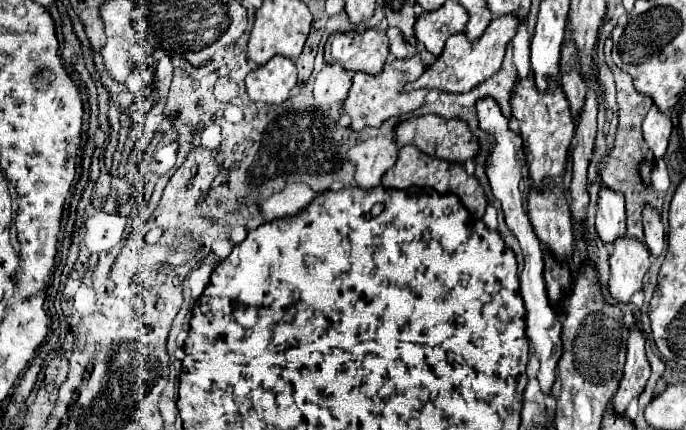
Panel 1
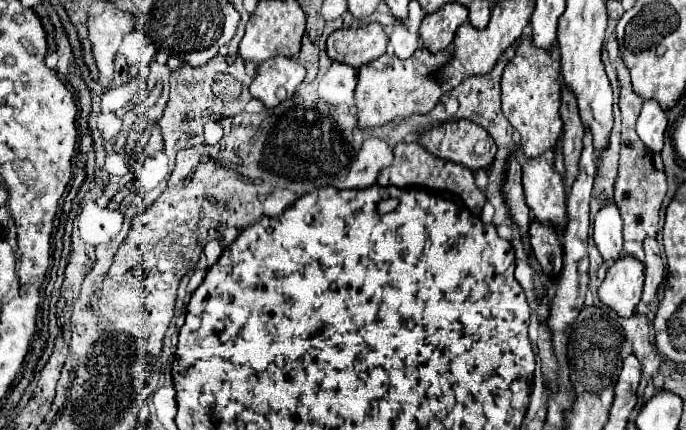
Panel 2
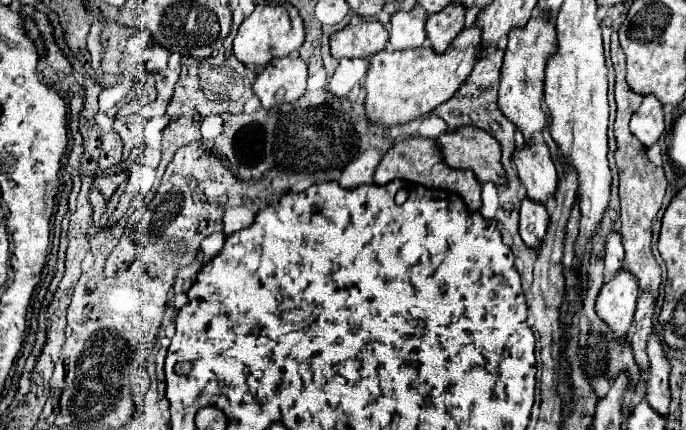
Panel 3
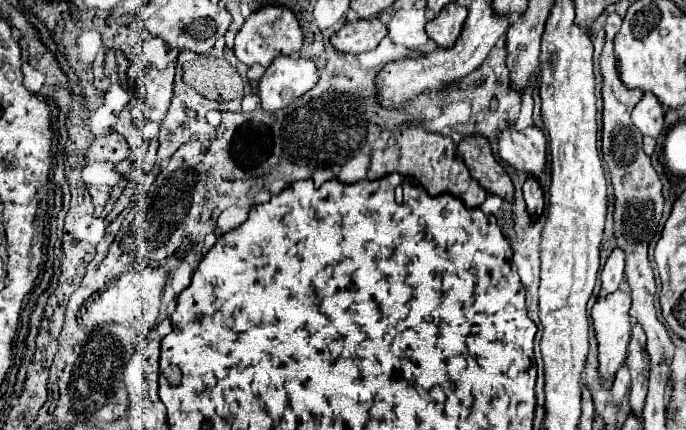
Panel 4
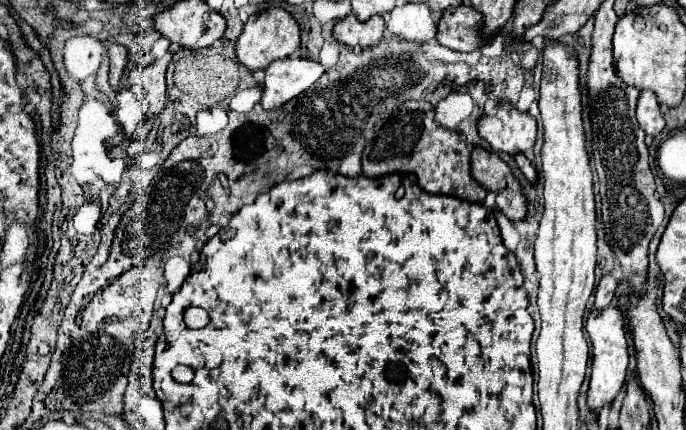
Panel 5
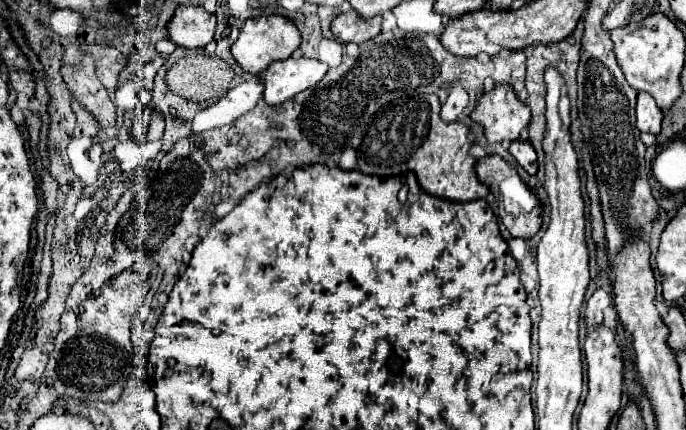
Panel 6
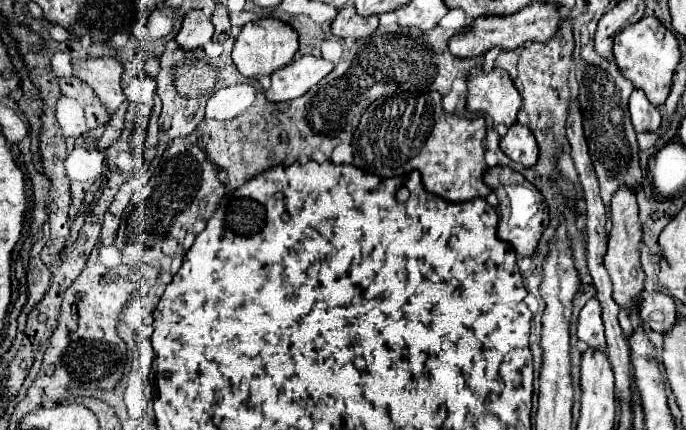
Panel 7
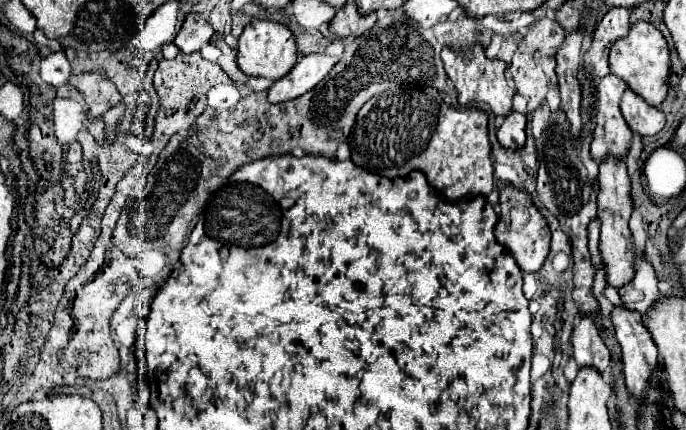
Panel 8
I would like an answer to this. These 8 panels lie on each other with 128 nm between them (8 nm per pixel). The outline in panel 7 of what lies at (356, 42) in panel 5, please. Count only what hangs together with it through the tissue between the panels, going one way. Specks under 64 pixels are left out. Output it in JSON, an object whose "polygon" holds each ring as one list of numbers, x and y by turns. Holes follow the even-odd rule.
{"polygon":[[346,6,338,10,336,20,332,22,332,34,338,38,364,38,370,36,378,28,378,16,362,18,356,14,354,6]]}

